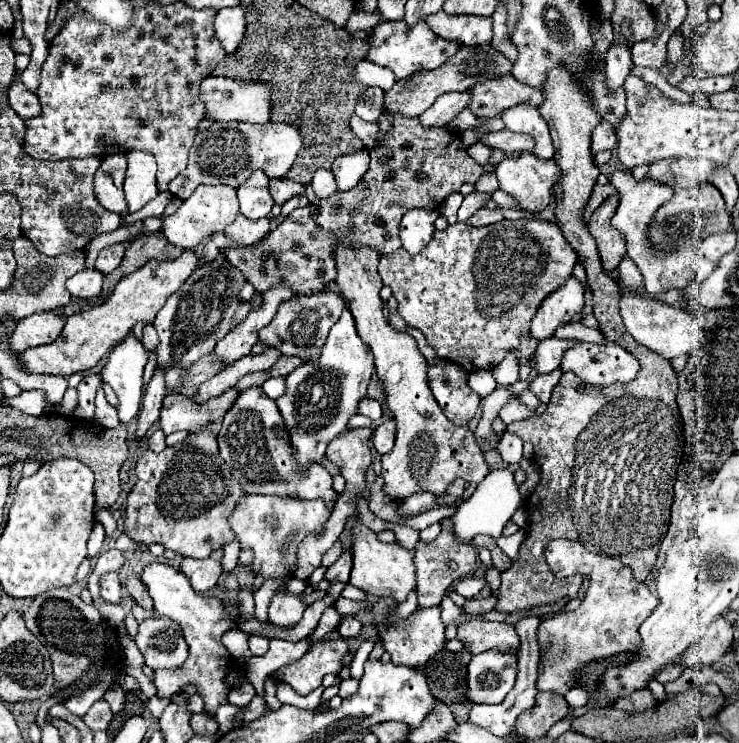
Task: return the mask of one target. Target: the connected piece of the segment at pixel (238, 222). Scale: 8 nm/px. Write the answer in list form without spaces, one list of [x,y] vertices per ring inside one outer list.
[[[237,214],[235,222],[229,224],[223,232],[237,246],[251,246],[251,244],[259,242],[263,236],[267,236],[269,222],[271,222],[269,218],[263,218],[263,220],[245,220],[243,214]]]

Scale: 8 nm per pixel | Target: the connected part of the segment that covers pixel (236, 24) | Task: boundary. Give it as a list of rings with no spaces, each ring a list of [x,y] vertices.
[[[235,6],[235,8],[219,10],[217,18],[215,18],[215,32],[217,32],[217,38],[221,40],[223,48],[227,52],[235,52],[235,48],[239,46],[239,42],[245,36],[243,8]]]

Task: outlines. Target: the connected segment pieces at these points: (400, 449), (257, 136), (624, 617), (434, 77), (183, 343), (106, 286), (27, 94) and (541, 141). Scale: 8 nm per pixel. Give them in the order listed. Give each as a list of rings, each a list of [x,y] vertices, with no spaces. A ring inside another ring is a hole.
[[[341,246],[337,250],[337,284],[339,290],[343,294],[343,298],[349,302],[349,310],[355,318],[357,324],[357,332],[363,338],[363,342],[371,348],[373,356],[375,356],[375,370],[377,376],[381,380],[383,392],[385,392],[385,400],[387,400],[387,408],[393,412],[393,420],[397,424],[397,434],[395,434],[395,446],[391,452],[387,452],[381,458],[383,464],[383,480],[385,480],[385,492],[393,498],[393,500],[403,500],[411,494],[417,492],[433,492],[433,494],[443,494],[447,490],[447,486],[455,480],[455,478],[463,478],[465,482],[475,482],[479,484],[487,474],[489,474],[489,466],[483,460],[483,452],[479,448],[479,444],[475,442],[473,434],[469,432],[467,426],[455,426],[451,420],[447,420],[447,416],[443,414],[441,406],[437,404],[437,400],[431,394],[429,388],[429,378],[427,378],[427,360],[423,358],[423,354],[419,352],[415,340],[409,334],[399,334],[395,332],[387,318],[383,316],[383,302],[379,298],[379,290],[383,288],[381,276],[377,272],[377,264],[379,264],[379,252],[371,250],[371,248],[351,248],[351,246]]]
[[[213,122],[207,130],[197,132],[189,152],[189,164],[179,176],[175,176],[175,180],[171,180],[169,192],[176,198],[187,200],[193,194],[193,190],[201,184],[225,184],[231,188],[239,188],[255,170],[263,170],[269,178],[283,178],[291,168],[293,160],[297,158],[299,150],[301,150],[301,134],[291,124],[267,122],[259,126],[259,124],[245,124],[245,122]]]
[[[565,538],[549,542],[549,546],[545,548],[545,560],[555,576],[589,576],[589,586],[581,600],[581,606],[569,614],[543,620],[537,634],[543,652],[537,690],[567,694],[575,684],[577,670],[589,660],[637,650],[641,642],[639,626],[647,616],[651,616],[659,600],[643,582],[637,582],[633,578],[631,568],[627,568],[619,558],[593,554],[579,542],[569,542]]]
[[[461,46],[451,60],[445,60],[439,68],[429,70],[429,72],[417,72],[415,76],[407,80],[395,82],[391,90],[385,92],[385,110],[391,114],[401,114],[401,116],[421,116],[437,96],[447,94],[447,92],[463,92],[469,90],[473,84],[489,80],[489,78],[499,78],[503,72],[509,72],[513,66],[505,54],[495,50],[493,46]]]
[[[219,256],[199,266],[157,312],[153,320],[161,340],[155,350],[157,366],[163,368],[167,390],[171,394],[175,394],[175,388],[183,378],[183,370],[201,356],[211,354],[215,344],[229,332],[229,324],[235,316],[235,310],[239,308],[239,290],[245,282],[247,280],[243,278],[243,272]]]
[[[153,232],[149,236],[139,236],[139,238],[135,238],[133,242],[127,244],[127,252],[125,252],[125,258],[123,258],[121,266],[105,276],[101,294],[97,298],[91,298],[91,300],[77,300],[77,304],[83,310],[91,308],[91,306],[99,306],[103,300],[107,300],[111,296],[115,284],[123,276],[133,274],[135,270],[139,270],[149,260],[175,260],[175,258],[181,256],[181,252],[183,252],[181,248],[175,248],[175,246],[167,244],[167,240],[161,236],[161,232]]]
[[[15,80],[15,84],[9,90],[9,104],[11,108],[25,120],[25,118],[35,118],[39,116],[39,100],[37,96],[23,84],[23,80]]]
[[[527,104],[513,106],[501,114],[507,130],[511,132],[527,132],[535,140],[533,154],[539,158],[553,158],[553,142],[549,136],[549,126],[541,118],[539,110]]]

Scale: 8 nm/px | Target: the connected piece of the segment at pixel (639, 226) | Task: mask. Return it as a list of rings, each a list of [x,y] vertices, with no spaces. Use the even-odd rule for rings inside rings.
[[[615,170],[611,174],[611,184],[619,192],[619,206],[617,206],[617,212],[615,212],[613,220],[611,220],[611,224],[625,234],[627,254],[637,264],[637,268],[641,270],[645,290],[649,294],[667,292],[667,290],[673,290],[673,288],[681,290],[689,282],[693,282],[697,278],[705,278],[705,276],[711,274],[711,270],[717,264],[707,260],[699,250],[687,248],[687,250],[679,250],[679,252],[671,252],[671,254],[661,254],[647,240],[647,230],[649,230],[649,224],[653,220],[653,214],[663,202],[667,202],[673,196],[673,186],[659,184],[659,182],[655,182],[651,178],[635,180],[633,174],[627,172],[627,170]]]

